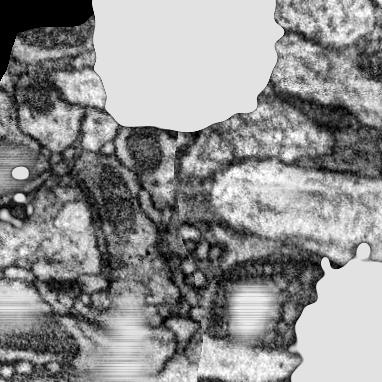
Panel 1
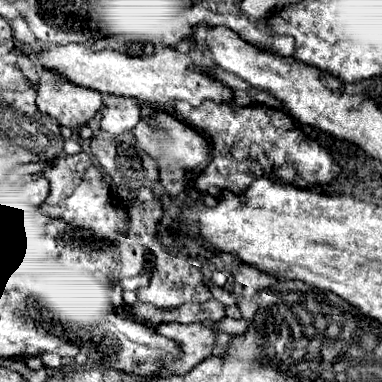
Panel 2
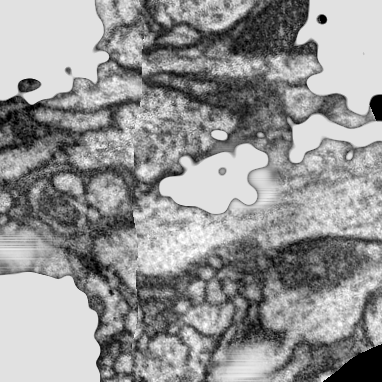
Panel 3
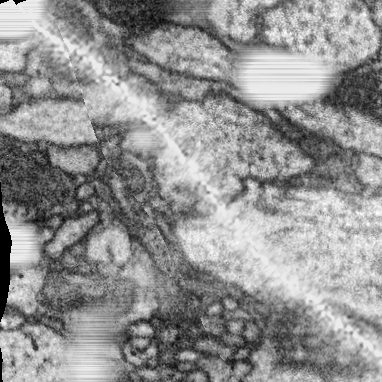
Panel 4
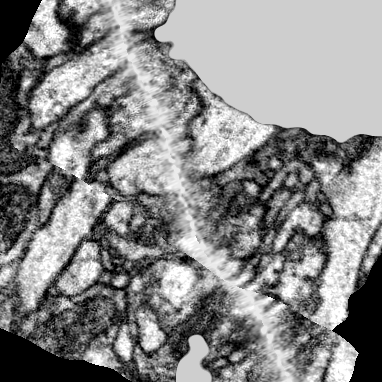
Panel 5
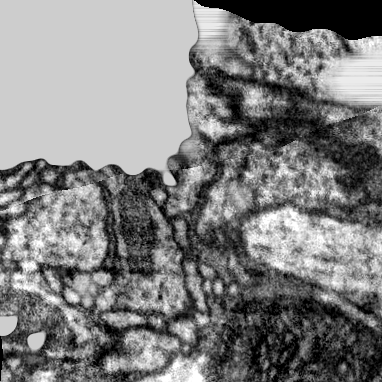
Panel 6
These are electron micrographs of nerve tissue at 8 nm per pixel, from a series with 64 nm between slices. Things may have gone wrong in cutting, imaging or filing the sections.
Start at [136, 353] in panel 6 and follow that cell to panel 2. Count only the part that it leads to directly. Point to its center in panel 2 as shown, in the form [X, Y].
[198, 342]

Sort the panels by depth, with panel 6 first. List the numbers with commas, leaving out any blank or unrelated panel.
6, 1, 2, 5, 4, 3

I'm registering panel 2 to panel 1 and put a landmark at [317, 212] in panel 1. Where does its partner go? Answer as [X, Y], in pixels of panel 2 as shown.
[329, 243]

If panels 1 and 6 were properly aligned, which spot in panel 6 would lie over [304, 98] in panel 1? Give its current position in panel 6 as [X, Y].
[327, 144]

